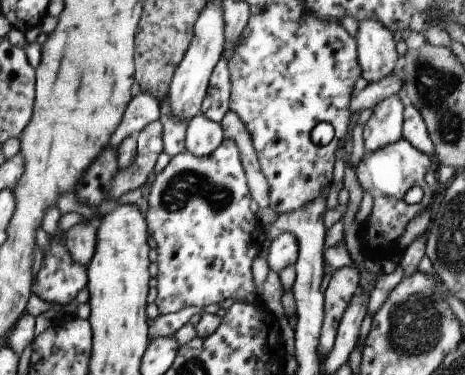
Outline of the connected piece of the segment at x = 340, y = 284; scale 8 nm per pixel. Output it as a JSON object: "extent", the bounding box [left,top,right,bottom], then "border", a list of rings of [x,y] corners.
{"extent":[318,267,360,356],"border":[[[357,267],[337,269],[324,292],[324,319],[318,352],[327,356],[333,350],[340,318],[353,295],[359,290],[360,271]]]}

